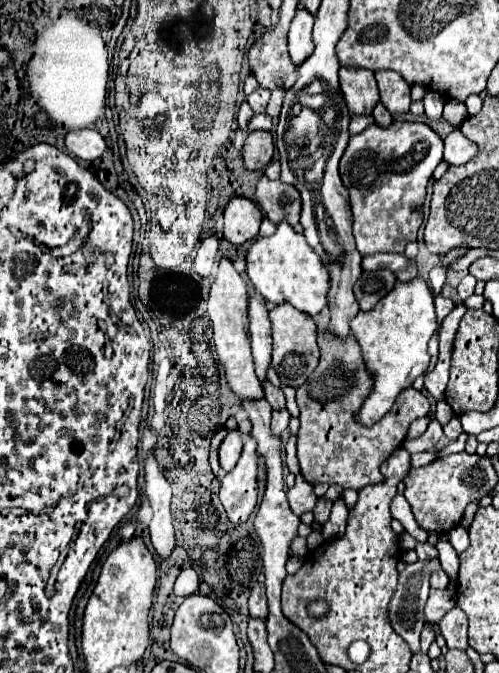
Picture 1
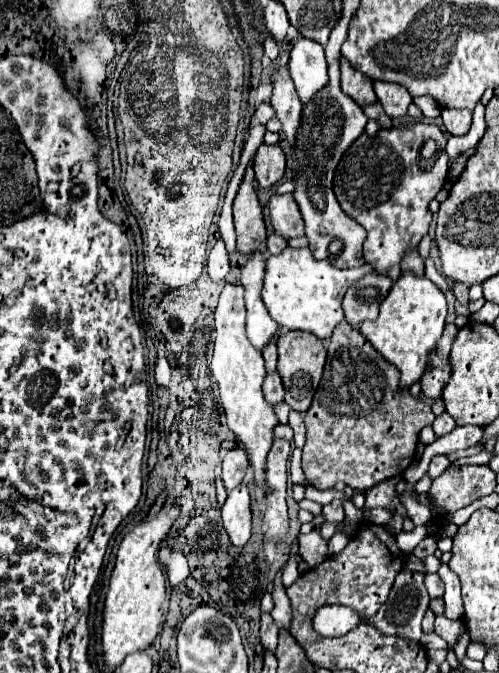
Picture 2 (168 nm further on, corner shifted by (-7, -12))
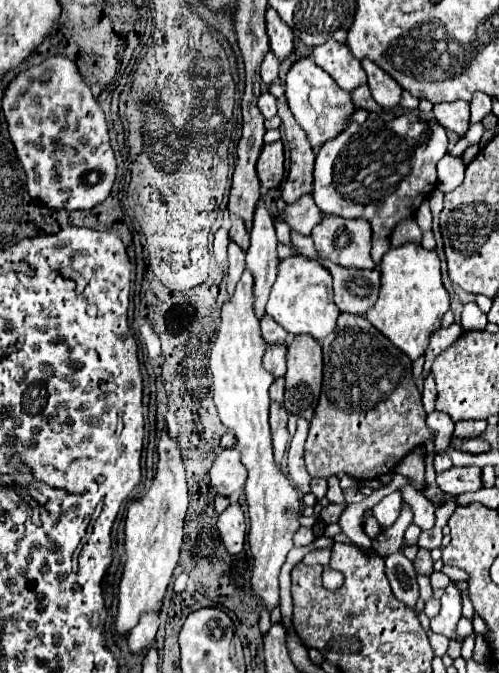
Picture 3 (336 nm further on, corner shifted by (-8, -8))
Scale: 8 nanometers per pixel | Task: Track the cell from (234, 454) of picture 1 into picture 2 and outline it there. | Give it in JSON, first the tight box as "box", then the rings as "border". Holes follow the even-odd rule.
{"box":[222,448,248,492],"border":[[[240,448],[228,450],[228,454],[222,460],[222,482],[224,482],[228,492],[242,482],[244,474],[246,474],[246,468],[248,468],[246,452],[240,450]]]}

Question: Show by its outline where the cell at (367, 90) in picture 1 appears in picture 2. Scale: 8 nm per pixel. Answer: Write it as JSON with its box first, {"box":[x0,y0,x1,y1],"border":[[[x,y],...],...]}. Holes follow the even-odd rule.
{"box":[340,58,378,108],"border":[[[346,58],[340,60],[340,70],[342,70],[342,78],[340,78],[342,92],[348,94],[360,108],[378,102],[372,80],[368,76],[362,76],[362,72],[354,70]]]}

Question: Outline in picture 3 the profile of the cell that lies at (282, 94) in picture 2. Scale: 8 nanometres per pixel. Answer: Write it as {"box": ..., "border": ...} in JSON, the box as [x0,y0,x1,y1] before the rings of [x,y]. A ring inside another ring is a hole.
{"box":[279,98,315,204],"border":[[[279,98],[279,118],[285,126],[285,136],[289,142],[291,152],[291,170],[287,176],[287,182],[281,186],[281,198],[285,204],[291,204],[299,200],[299,196],[313,192],[313,162],[315,152],[305,136],[305,132],[299,128],[299,124],[293,120],[293,114],[287,106],[285,98]]]}

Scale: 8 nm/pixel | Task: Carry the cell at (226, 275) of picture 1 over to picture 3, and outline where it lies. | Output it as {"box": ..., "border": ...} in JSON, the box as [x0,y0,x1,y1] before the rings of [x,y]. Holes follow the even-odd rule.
{"box":[209,272,301,612],"border":[[[243,272],[237,282],[235,294],[229,304],[221,310],[221,326],[217,340],[211,348],[209,368],[213,374],[215,406],[219,410],[221,422],[233,430],[237,438],[237,450],[241,452],[241,462],[249,472],[245,482],[245,500],[249,514],[249,552],[253,556],[251,586],[253,594],[261,604],[273,612],[279,606],[279,570],[285,562],[287,552],[293,548],[293,534],[299,530],[301,518],[301,496],[299,490],[291,486],[281,466],[273,460],[271,432],[269,432],[269,386],[273,384],[271,372],[263,368],[263,336],[259,320],[253,310],[253,280],[251,272]]]}

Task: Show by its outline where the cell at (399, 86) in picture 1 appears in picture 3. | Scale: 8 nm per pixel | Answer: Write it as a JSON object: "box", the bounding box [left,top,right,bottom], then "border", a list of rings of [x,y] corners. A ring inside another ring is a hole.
{"box":[361,60,403,110],"border":[[[361,60],[361,66],[367,72],[367,84],[373,100],[385,110],[395,108],[401,100],[403,88],[391,76],[387,76],[387,72],[383,72],[377,64],[371,64],[371,60]]]}

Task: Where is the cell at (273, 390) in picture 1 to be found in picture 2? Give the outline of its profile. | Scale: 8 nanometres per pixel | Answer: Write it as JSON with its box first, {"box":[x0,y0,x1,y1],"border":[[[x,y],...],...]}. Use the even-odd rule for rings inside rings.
{"box":[264,372,284,406],"border":[[[270,372],[264,380],[264,398],[270,406],[280,404],[284,400],[284,388],[282,388],[282,380],[278,376],[278,372]]]}

